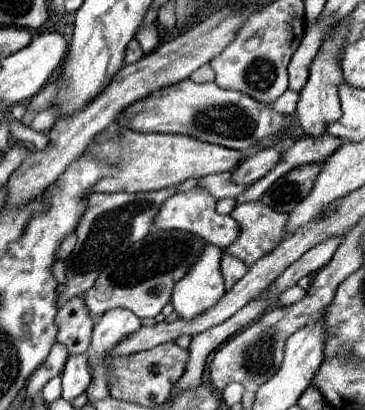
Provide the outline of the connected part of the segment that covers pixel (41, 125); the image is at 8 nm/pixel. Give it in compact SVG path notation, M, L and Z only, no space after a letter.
M48 108L39 112L34 120L31 122L30 127L37 131L49 131L56 121L57 110Z

